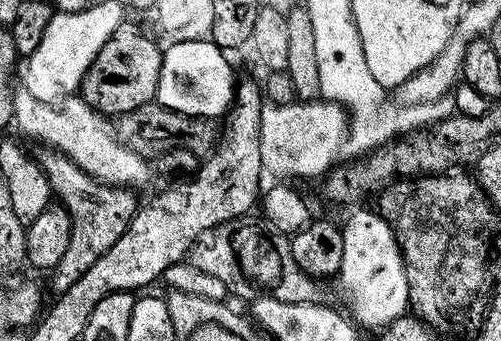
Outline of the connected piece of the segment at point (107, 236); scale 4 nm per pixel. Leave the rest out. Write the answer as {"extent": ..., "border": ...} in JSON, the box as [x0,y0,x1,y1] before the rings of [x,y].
{"extent":[36,148,140,292],"border":[[[42,148],[36,154],[36,161],[48,176],[53,197],[66,207],[72,220],[72,236],[68,240],[68,248],[52,274],[55,291],[61,292],[72,288],[72,284],[76,284],[76,280],[80,280],[80,276],[84,276],[84,272],[88,272],[88,268],[92,268],[92,264],[96,264],[96,260],[100,260],[100,256],[104,256],[104,252],[108,252],[108,248],[112,248],[112,244],[124,236],[140,202],[130,195],[129,189],[98,181],[86,174],[68,155],[53,148]]]}

